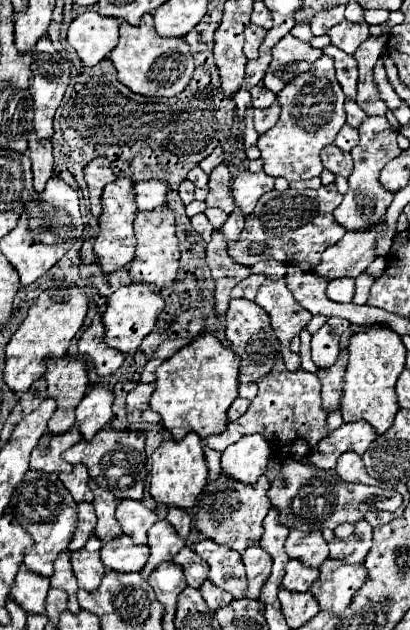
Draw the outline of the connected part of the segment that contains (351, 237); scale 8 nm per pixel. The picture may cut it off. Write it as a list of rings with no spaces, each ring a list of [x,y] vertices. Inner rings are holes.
[[[381,223],[369,231],[349,231],[343,239],[327,247],[321,263],[313,269],[317,277],[325,281],[341,279],[341,277],[359,277],[365,267],[375,259],[375,235],[379,233]]]

